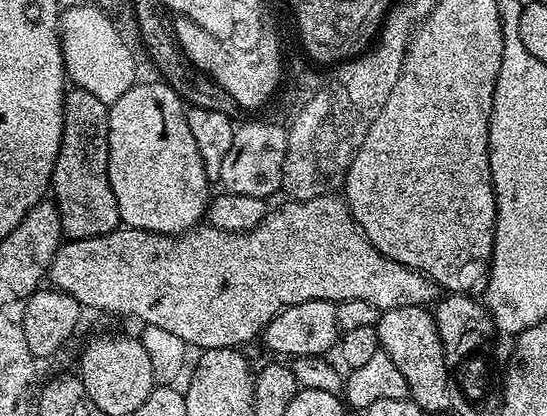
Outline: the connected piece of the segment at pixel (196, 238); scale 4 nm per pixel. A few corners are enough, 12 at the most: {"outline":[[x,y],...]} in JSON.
{"outline":[[344,197],[65,240],[47,282],[198,351],[288,306],[432,307]]}

